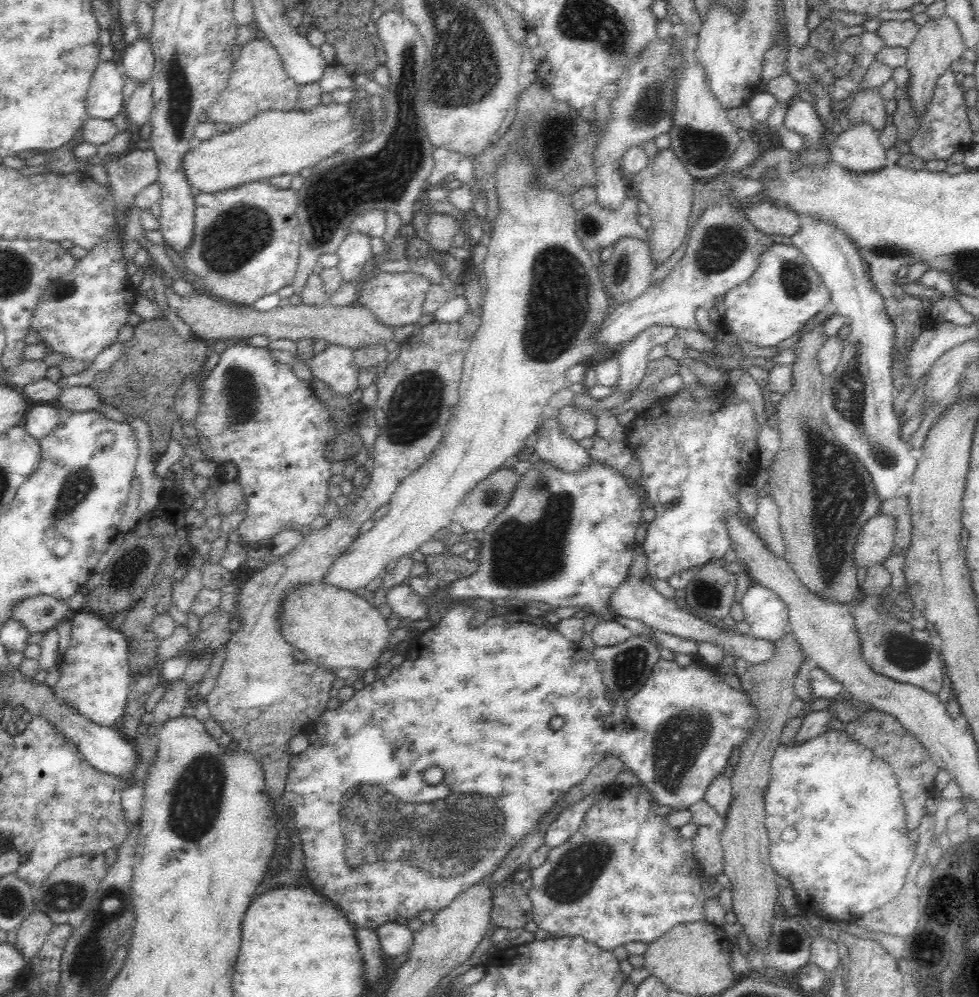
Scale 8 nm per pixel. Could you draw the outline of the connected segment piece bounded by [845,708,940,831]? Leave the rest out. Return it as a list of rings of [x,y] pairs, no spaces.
[[[874,708],[868,710],[868,712],[860,713],[861,719],[848,723],[845,733],[866,748],[869,748],[874,753],[874,756],[884,759],[892,767],[899,782],[901,799],[906,811],[905,817],[908,831],[912,831],[918,827],[922,816],[925,814],[924,802],[926,802],[926,798],[937,792],[933,782],[934,775],[940,768],[934,764],[924,745],[916,737],[912,736],[898,722],[896,717]]]

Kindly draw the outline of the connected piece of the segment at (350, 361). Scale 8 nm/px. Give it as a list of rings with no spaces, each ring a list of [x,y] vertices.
[[[330,342],[307,366],[315,378],[338,394],[350,395],[358,387],[359,367],[354,363],[353,350],[347,346]]]

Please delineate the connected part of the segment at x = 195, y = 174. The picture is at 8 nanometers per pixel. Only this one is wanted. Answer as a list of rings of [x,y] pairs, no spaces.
[[[320,103],[309,111],[296,108],[292,111],[269,110],[253,116],[248,122],[228,132],[214,134],[208,140],[201,141],[198,147],[188,150],[182,156],[184,177],[192,190],[212,194],[274,176],[300,175],[303,169],[314,168],[323,158],[354,147],[360,134],[362,128],[354,128],[347,103]]]

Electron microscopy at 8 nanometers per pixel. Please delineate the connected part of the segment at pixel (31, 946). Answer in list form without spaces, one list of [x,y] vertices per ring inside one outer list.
[[[36,910],[20,924],[20,928],[17,928],[16,949],[22,953],[26,963],[40,952],[53,926],[54,924],[46,914]]]

